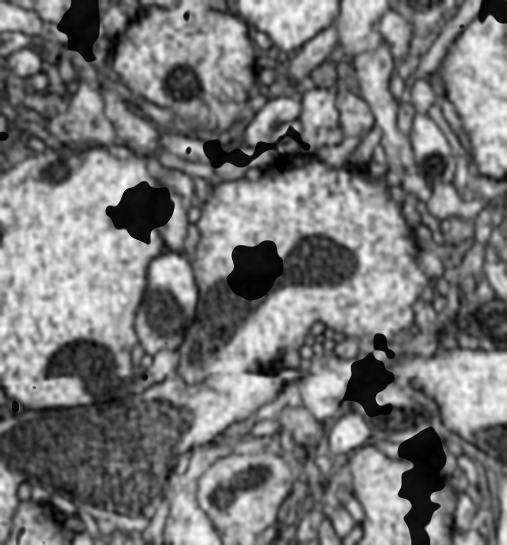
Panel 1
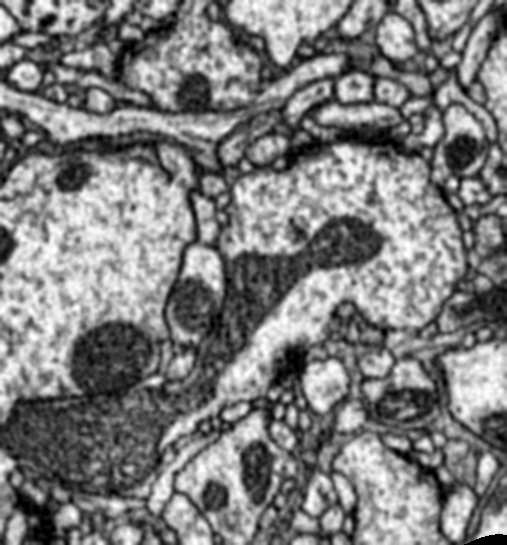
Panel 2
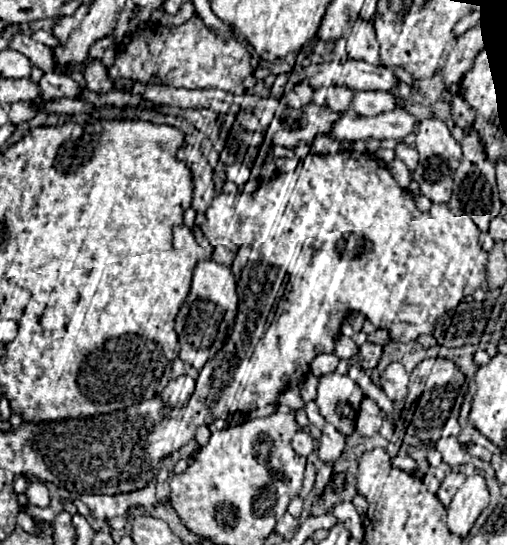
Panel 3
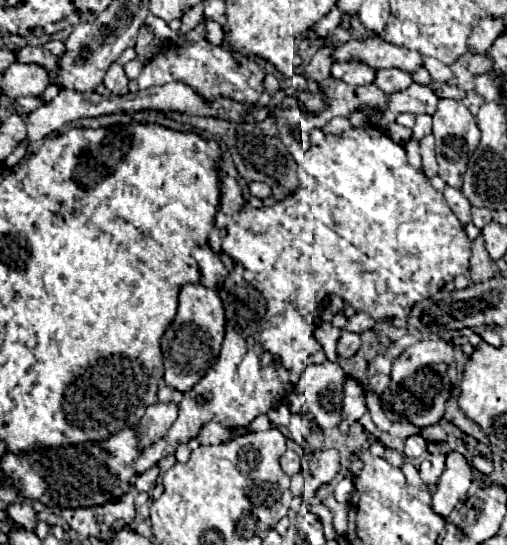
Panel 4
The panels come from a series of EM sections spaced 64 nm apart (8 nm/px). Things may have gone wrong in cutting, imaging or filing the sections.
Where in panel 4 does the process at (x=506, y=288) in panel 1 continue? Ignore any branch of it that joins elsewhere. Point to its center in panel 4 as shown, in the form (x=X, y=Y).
(x=498, y=238)

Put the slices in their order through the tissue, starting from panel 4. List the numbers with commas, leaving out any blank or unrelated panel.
4, 3, 2, 1

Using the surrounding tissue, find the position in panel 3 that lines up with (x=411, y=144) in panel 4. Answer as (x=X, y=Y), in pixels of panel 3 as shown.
(x=395, y=164)

